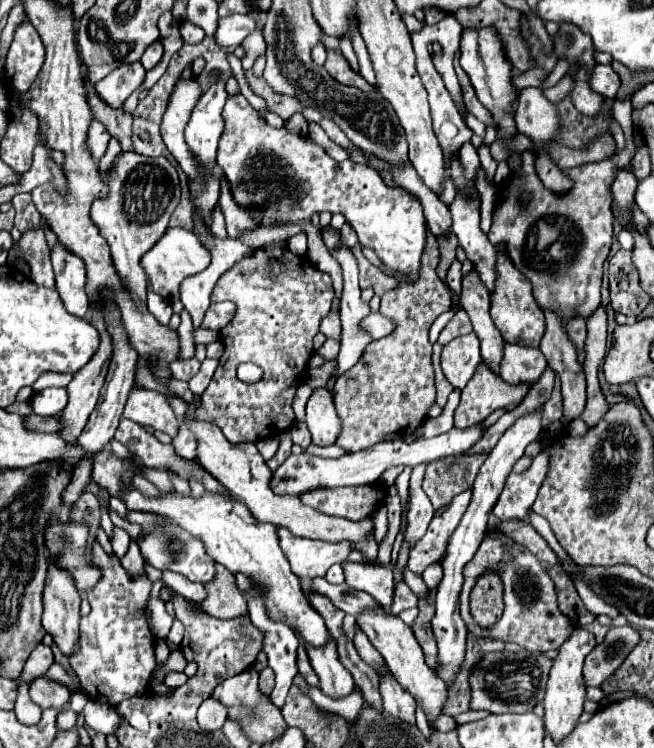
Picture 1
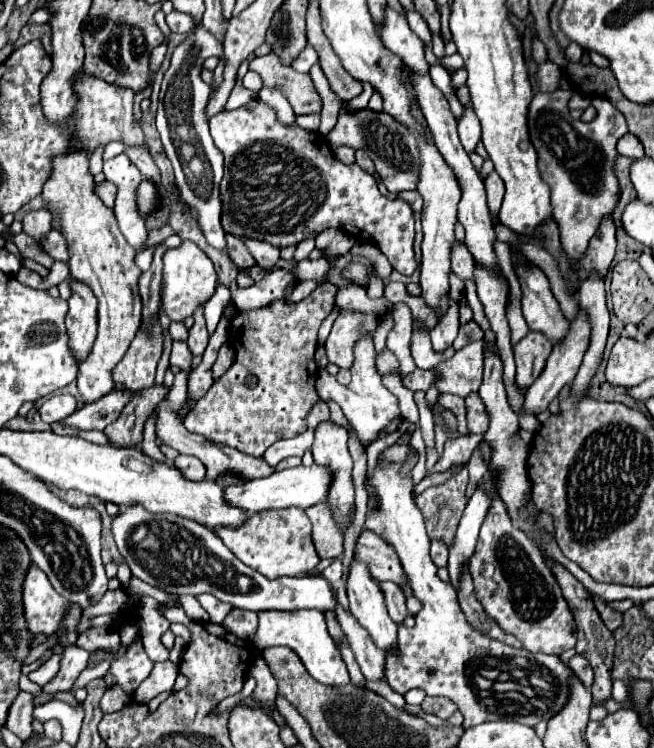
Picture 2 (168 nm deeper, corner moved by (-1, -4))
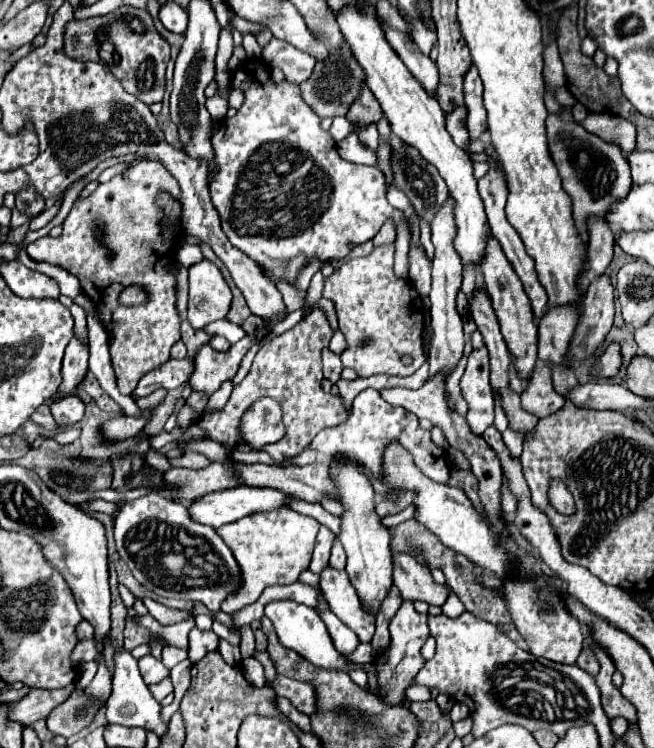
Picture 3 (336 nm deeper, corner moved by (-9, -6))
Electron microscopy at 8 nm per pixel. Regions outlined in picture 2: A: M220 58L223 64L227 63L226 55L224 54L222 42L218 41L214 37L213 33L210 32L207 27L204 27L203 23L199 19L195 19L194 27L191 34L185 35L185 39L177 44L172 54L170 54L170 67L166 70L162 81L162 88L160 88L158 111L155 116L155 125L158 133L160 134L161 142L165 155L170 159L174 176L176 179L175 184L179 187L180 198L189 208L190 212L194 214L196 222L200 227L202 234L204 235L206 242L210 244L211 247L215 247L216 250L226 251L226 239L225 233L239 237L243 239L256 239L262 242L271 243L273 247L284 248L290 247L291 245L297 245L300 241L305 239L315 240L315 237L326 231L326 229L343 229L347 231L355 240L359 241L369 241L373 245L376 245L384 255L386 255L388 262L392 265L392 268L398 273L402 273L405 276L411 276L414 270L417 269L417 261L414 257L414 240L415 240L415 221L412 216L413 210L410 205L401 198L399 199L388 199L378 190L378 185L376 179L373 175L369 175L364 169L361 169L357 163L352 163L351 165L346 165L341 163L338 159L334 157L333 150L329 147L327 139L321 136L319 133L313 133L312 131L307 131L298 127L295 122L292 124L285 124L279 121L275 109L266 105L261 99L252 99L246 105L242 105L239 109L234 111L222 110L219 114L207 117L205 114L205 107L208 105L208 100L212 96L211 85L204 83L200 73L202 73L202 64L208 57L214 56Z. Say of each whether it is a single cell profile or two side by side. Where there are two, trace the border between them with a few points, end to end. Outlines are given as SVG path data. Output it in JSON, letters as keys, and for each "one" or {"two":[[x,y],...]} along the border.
{"A":{"two":[[209,118],[208,129],[212,142],[223,156],[219,198],[220,225],[225,232]]}}

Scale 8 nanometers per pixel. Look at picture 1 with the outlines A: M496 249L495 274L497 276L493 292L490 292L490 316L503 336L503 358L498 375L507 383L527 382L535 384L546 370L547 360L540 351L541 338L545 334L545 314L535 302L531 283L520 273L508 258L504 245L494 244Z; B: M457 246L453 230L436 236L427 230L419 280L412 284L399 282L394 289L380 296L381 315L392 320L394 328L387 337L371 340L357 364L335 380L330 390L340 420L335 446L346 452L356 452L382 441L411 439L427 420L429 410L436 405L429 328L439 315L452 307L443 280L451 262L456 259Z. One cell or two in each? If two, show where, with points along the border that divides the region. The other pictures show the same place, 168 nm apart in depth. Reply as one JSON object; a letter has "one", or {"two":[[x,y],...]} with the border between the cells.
{"A":{"two":[[504,341],[507,340],[512,343],[539,349]]},"B":{"two":[[436,236],[438,261],[435,272],[442,280]]}}

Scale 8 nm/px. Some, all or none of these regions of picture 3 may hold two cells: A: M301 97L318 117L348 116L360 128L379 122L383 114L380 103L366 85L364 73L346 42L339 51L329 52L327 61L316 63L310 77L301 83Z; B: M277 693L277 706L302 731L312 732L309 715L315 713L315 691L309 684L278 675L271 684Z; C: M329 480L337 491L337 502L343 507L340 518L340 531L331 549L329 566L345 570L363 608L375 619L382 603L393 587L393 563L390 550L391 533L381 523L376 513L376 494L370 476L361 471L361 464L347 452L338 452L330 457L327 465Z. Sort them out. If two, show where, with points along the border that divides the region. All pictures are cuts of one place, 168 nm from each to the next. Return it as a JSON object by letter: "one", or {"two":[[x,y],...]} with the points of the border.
{"A":{"two":[[364,81],[359,87],[359,92],[349,105],[347,115]]},"B":{"two":[[277,696],[285,696],[308,716]]},"C":{"two":[[338,539],[338,543],[343,548],[346,558],[345,569]]}}

